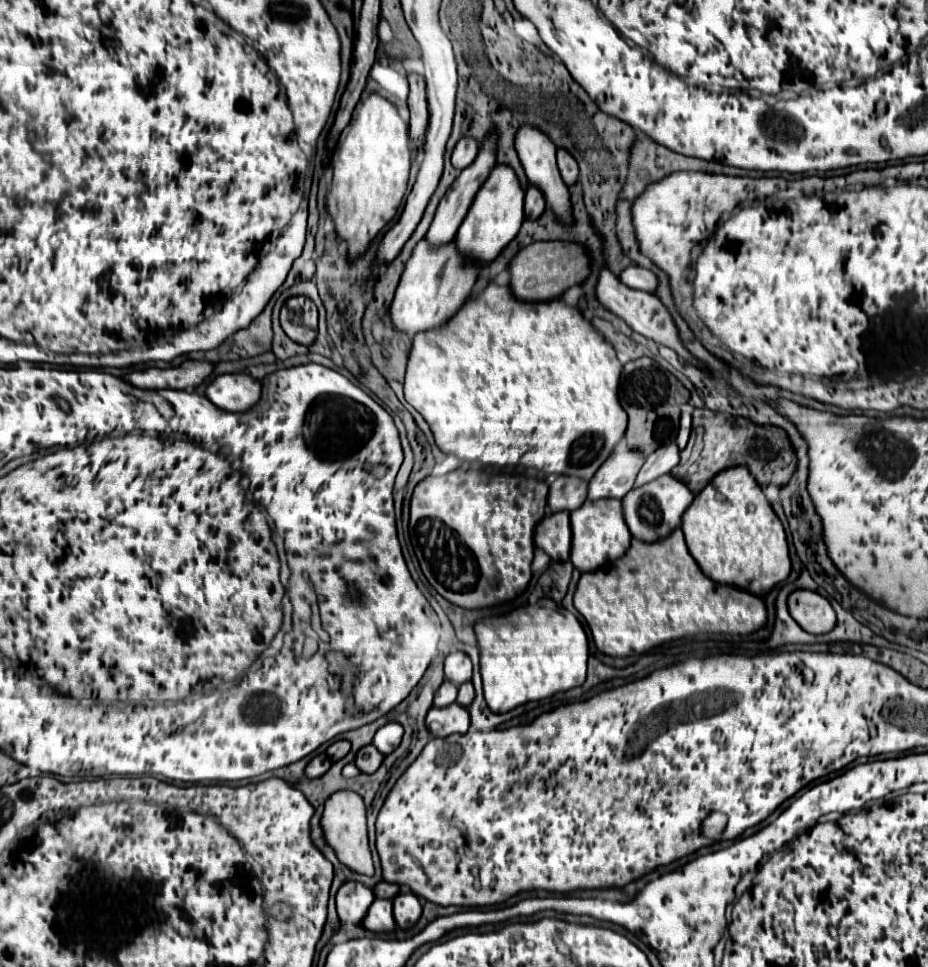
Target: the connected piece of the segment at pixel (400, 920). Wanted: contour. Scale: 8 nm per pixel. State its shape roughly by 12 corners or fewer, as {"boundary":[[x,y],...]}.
{"boundary":[[413,893],[393,897],[393,917],[409,929],[421,917],[421,903]]}

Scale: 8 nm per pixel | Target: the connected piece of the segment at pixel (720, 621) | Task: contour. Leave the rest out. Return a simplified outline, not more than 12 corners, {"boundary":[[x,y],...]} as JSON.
{"boundary":[[681,529],[583,573],[597,649],[641,655],[763,629],[761,597],[703,575]]}

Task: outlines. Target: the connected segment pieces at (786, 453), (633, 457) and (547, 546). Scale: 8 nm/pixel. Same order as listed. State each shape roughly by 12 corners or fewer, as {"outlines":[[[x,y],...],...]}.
{"outlines":[[[695,409],[671,475],[699,495],[745,465],[761,487],[797,469],[787,433]],[[619,445],[589,481],[587,499],[623,499],[643,455]],[[569,513],[545,517],[535,545],[553,561],[571,549]]]}

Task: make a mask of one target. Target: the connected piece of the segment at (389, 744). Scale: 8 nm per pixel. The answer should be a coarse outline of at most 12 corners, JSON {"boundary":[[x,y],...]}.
{"boundary":[[385,723],[373,745],[389,755],[401,741],[403,727]]}

